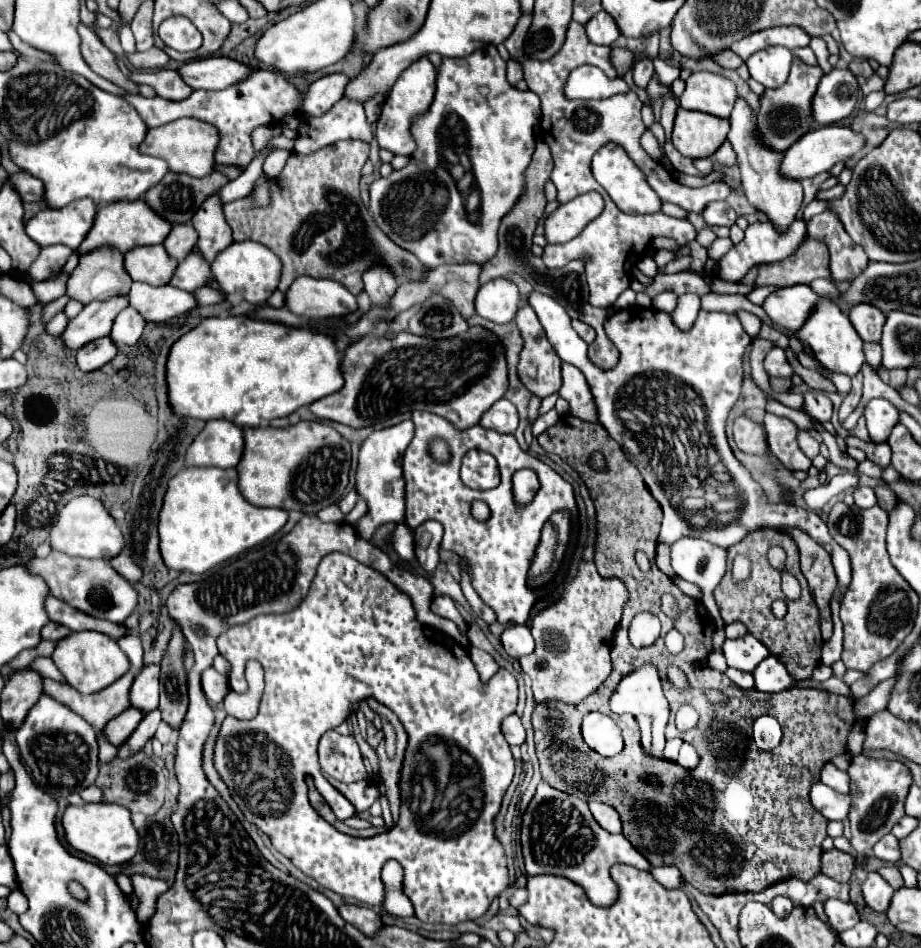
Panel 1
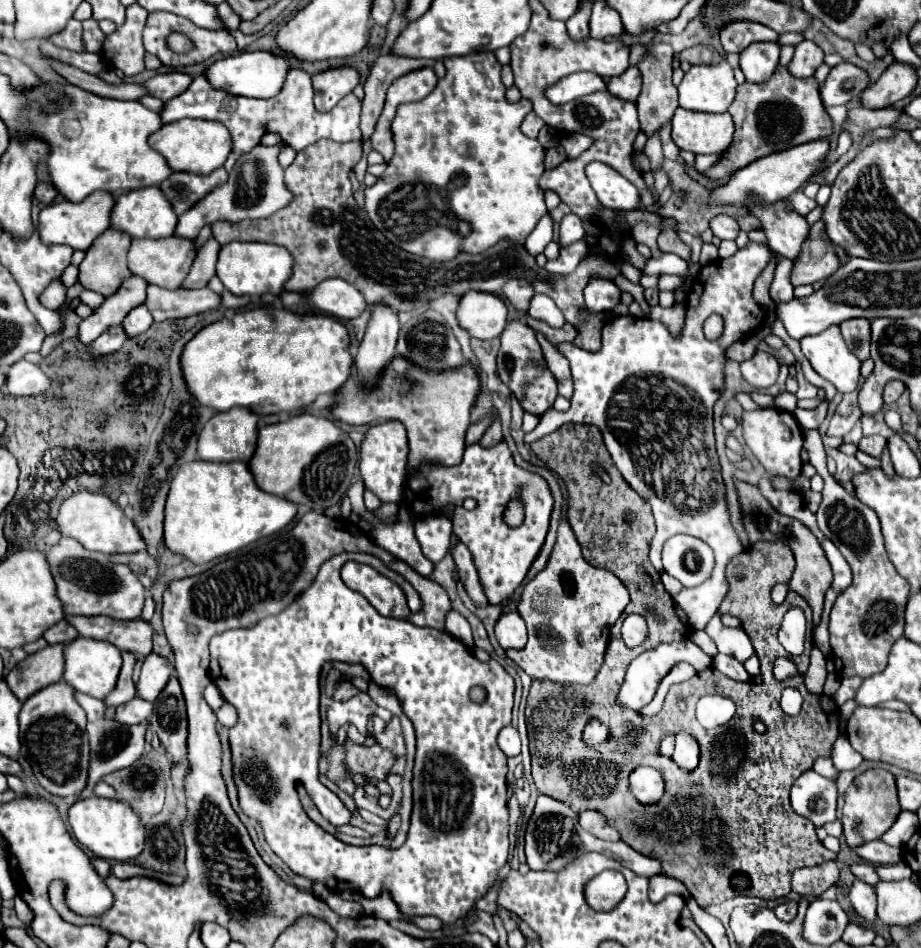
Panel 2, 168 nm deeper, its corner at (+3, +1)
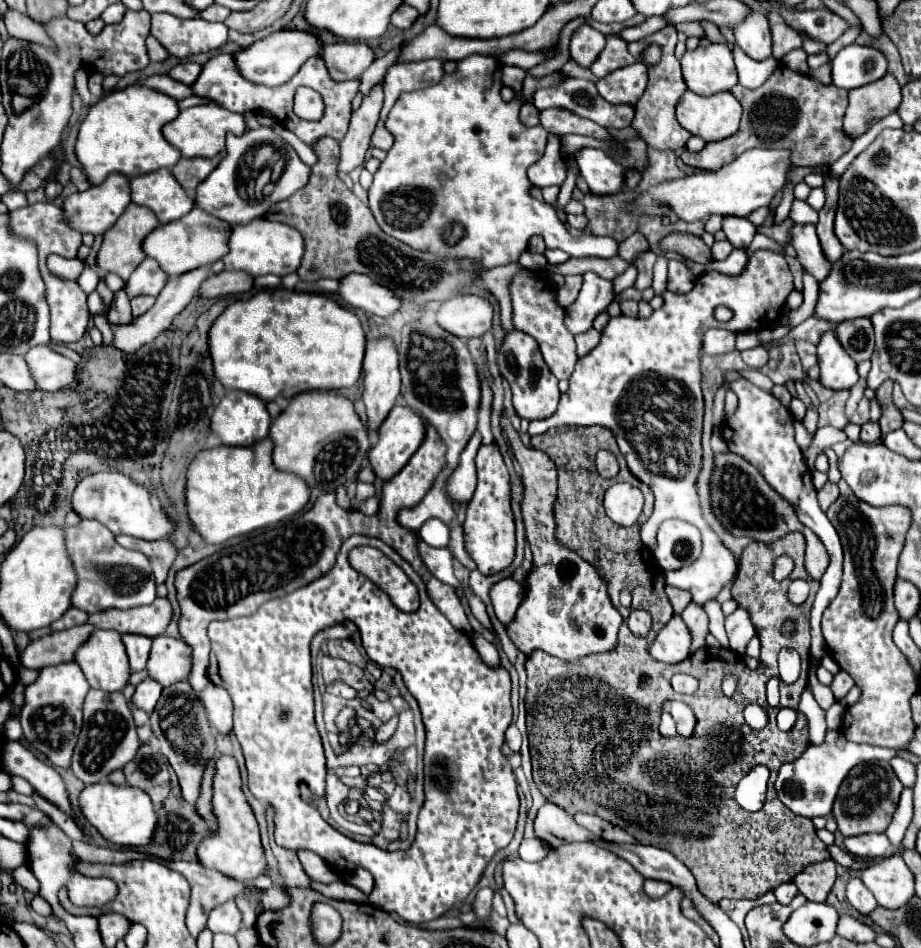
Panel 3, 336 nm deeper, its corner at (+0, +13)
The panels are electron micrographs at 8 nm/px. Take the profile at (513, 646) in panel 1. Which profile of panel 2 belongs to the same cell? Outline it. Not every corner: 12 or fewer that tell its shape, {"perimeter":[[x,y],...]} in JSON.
{"perimeter":[[518,611],[502,613],[494,631],[502,649],[526,645]]}

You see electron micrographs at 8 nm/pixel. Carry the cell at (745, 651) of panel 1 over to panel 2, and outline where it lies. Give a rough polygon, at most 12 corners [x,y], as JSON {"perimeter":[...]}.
{"perimeter":[[712,617],[706,633],[720,653],[744,663],[754,655],[750,637],[740,627],[724,627]]}

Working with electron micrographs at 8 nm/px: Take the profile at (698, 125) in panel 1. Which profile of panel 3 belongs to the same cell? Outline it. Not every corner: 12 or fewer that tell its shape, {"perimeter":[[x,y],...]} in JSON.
{"perimeter":[[685,91],[677,121],[703,141],[737,133],[741,105],[729,93]]}

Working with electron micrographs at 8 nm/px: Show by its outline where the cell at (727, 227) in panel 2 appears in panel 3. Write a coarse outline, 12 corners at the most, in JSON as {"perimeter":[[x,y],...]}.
{"perimeter":[[725,215],[723,231],[733,247],[747,247],[755,225],[747,217]]}

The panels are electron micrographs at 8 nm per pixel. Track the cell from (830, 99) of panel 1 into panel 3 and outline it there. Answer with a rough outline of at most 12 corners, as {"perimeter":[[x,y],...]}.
{"perimeter":[[847,45],[831,61],[839,89],[867,85],[887,73],[873,47]]}

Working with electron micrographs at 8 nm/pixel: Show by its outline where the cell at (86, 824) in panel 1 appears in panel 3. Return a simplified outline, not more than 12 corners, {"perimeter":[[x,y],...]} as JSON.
{"perimeter":[[87,785],[79,809],[119,847],[151,843],[157,823],[145,791]]}

